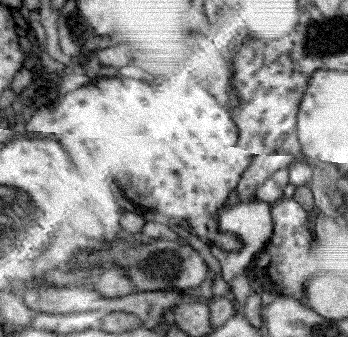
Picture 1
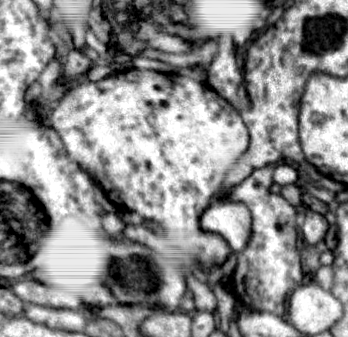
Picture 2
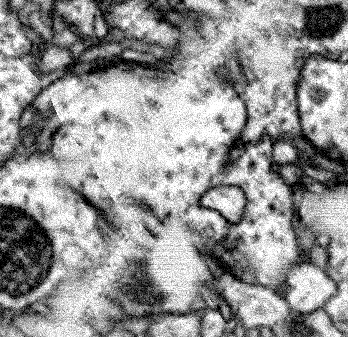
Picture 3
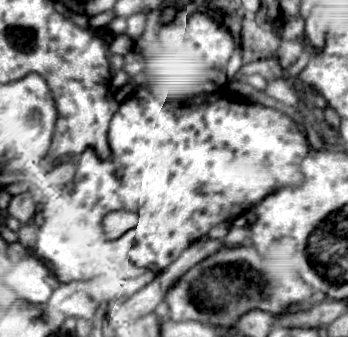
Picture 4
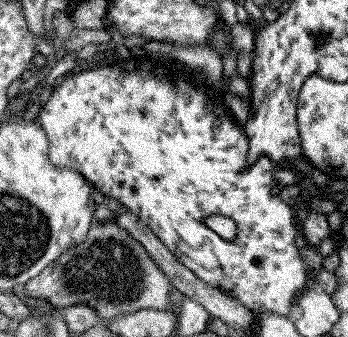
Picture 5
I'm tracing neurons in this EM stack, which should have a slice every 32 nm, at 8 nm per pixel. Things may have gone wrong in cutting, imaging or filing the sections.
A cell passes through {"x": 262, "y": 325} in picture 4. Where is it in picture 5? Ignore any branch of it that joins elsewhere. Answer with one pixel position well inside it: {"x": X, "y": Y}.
{"x": 80, "y": 319}

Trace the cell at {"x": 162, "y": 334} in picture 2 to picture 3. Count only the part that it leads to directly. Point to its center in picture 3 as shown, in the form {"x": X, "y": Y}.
{"x": 185, "y": 331}

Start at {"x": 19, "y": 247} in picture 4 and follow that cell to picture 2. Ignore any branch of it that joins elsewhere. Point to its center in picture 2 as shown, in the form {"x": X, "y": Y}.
{"x": 325, "y": 277}

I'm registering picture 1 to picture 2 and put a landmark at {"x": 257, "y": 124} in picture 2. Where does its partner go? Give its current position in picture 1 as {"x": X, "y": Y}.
{"x": 248, "y": 117}

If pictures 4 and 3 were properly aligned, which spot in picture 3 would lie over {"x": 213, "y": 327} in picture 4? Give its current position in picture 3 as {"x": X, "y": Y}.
{"x": 146, "y": 322}

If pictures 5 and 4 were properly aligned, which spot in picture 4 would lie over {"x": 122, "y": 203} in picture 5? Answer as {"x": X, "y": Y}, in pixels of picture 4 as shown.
{"x": 208, "y": 232}

